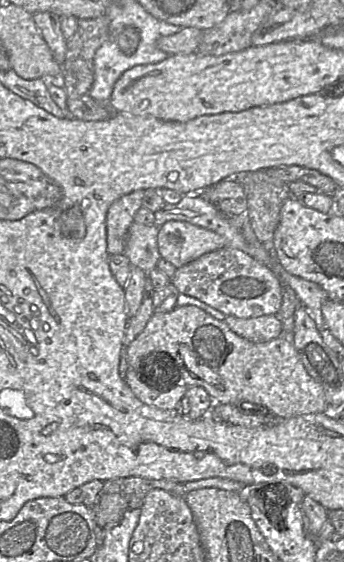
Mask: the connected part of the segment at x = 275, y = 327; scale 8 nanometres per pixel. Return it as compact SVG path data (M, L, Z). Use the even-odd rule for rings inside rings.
M264 315L247 319L227 316L224 322L235 334L255 343L268 342L284 334L278 315Z

